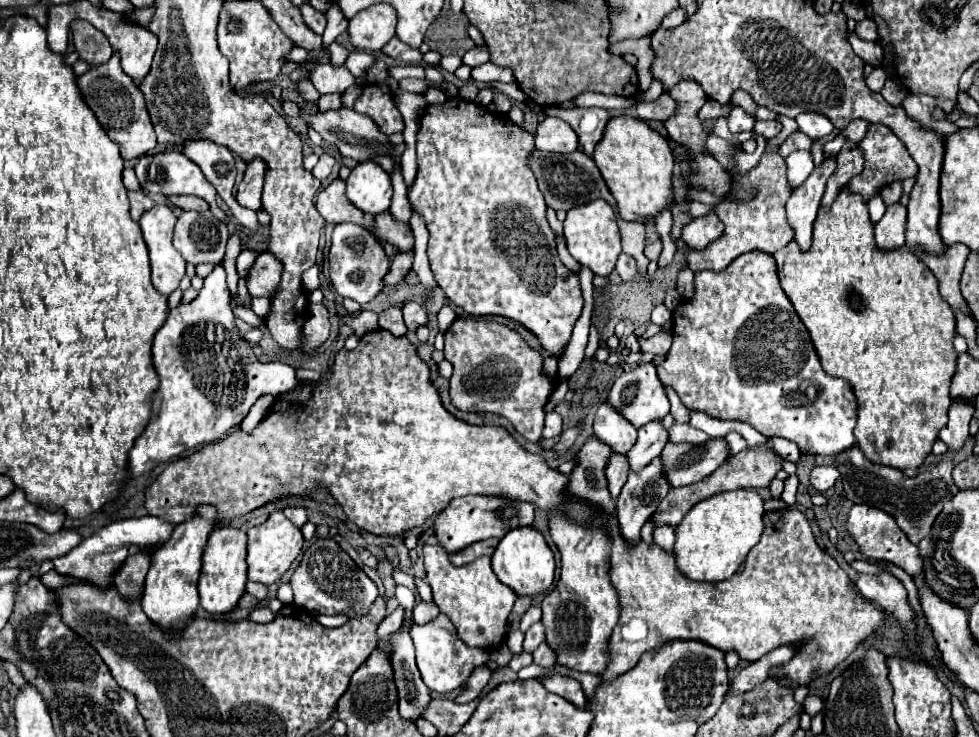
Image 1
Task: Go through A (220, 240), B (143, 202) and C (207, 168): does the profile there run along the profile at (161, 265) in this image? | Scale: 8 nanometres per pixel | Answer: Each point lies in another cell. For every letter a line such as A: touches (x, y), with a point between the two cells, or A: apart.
A: touches (173, 243)
B: touches (146, 212)
C: apart

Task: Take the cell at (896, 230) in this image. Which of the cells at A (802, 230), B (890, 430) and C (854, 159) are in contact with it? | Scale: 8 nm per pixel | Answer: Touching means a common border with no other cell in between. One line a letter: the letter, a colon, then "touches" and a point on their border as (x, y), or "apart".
A: apart
B: touches (880, 248)
C: apart

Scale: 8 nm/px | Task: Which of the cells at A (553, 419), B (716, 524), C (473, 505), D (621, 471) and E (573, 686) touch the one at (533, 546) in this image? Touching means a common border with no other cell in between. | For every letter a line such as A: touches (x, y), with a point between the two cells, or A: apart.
A: apart
B: apart
C: touches (514, 528)
D: apart
E: apart

